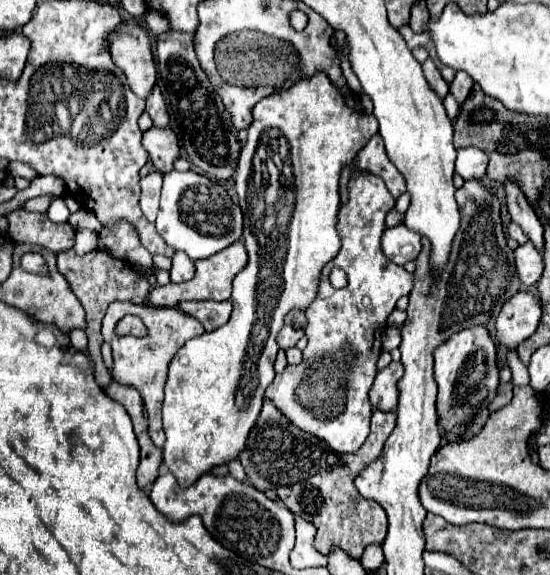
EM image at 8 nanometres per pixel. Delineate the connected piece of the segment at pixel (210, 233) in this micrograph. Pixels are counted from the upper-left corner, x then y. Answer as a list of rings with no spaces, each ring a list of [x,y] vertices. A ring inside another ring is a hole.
[[[171,170],[169,174],[163,174],[157,232],[171,248],[185,252],[191,260],[201,260],[241,240],[243,214],[241,208],[233,204],[225,188],[211,182],[207,176],[201,176],[193,170]]]

